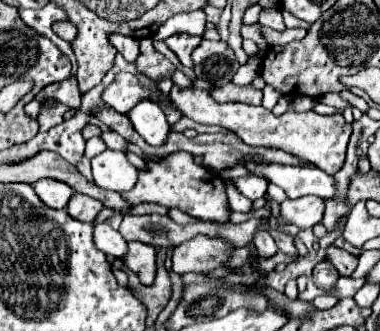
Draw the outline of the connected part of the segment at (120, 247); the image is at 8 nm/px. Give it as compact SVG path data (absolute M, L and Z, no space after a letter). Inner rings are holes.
M108 223L94 225L94 243L100 251L104 251L106 255L120 259L120 261L128 253L128 243L124 241L124 237L118 231L114 231Z

